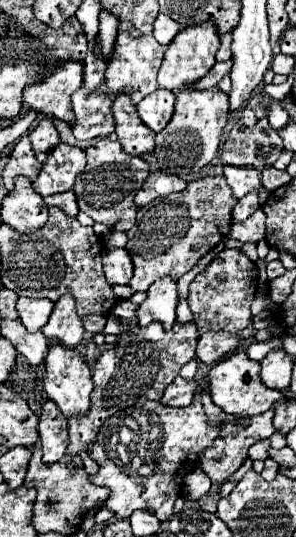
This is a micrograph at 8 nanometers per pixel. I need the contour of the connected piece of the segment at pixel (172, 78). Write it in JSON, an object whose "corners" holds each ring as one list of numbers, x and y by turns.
{"corners":[[201,23,201,25,185,27,167,45,165,59,163,59,159,75,157,75,159,87,173,91,173,93,191,87,193,83,197,83,199,79,203,79,211,71,211,67,215,65,215,51,217,49,219,49,219,33,215,31,213,23]]}

